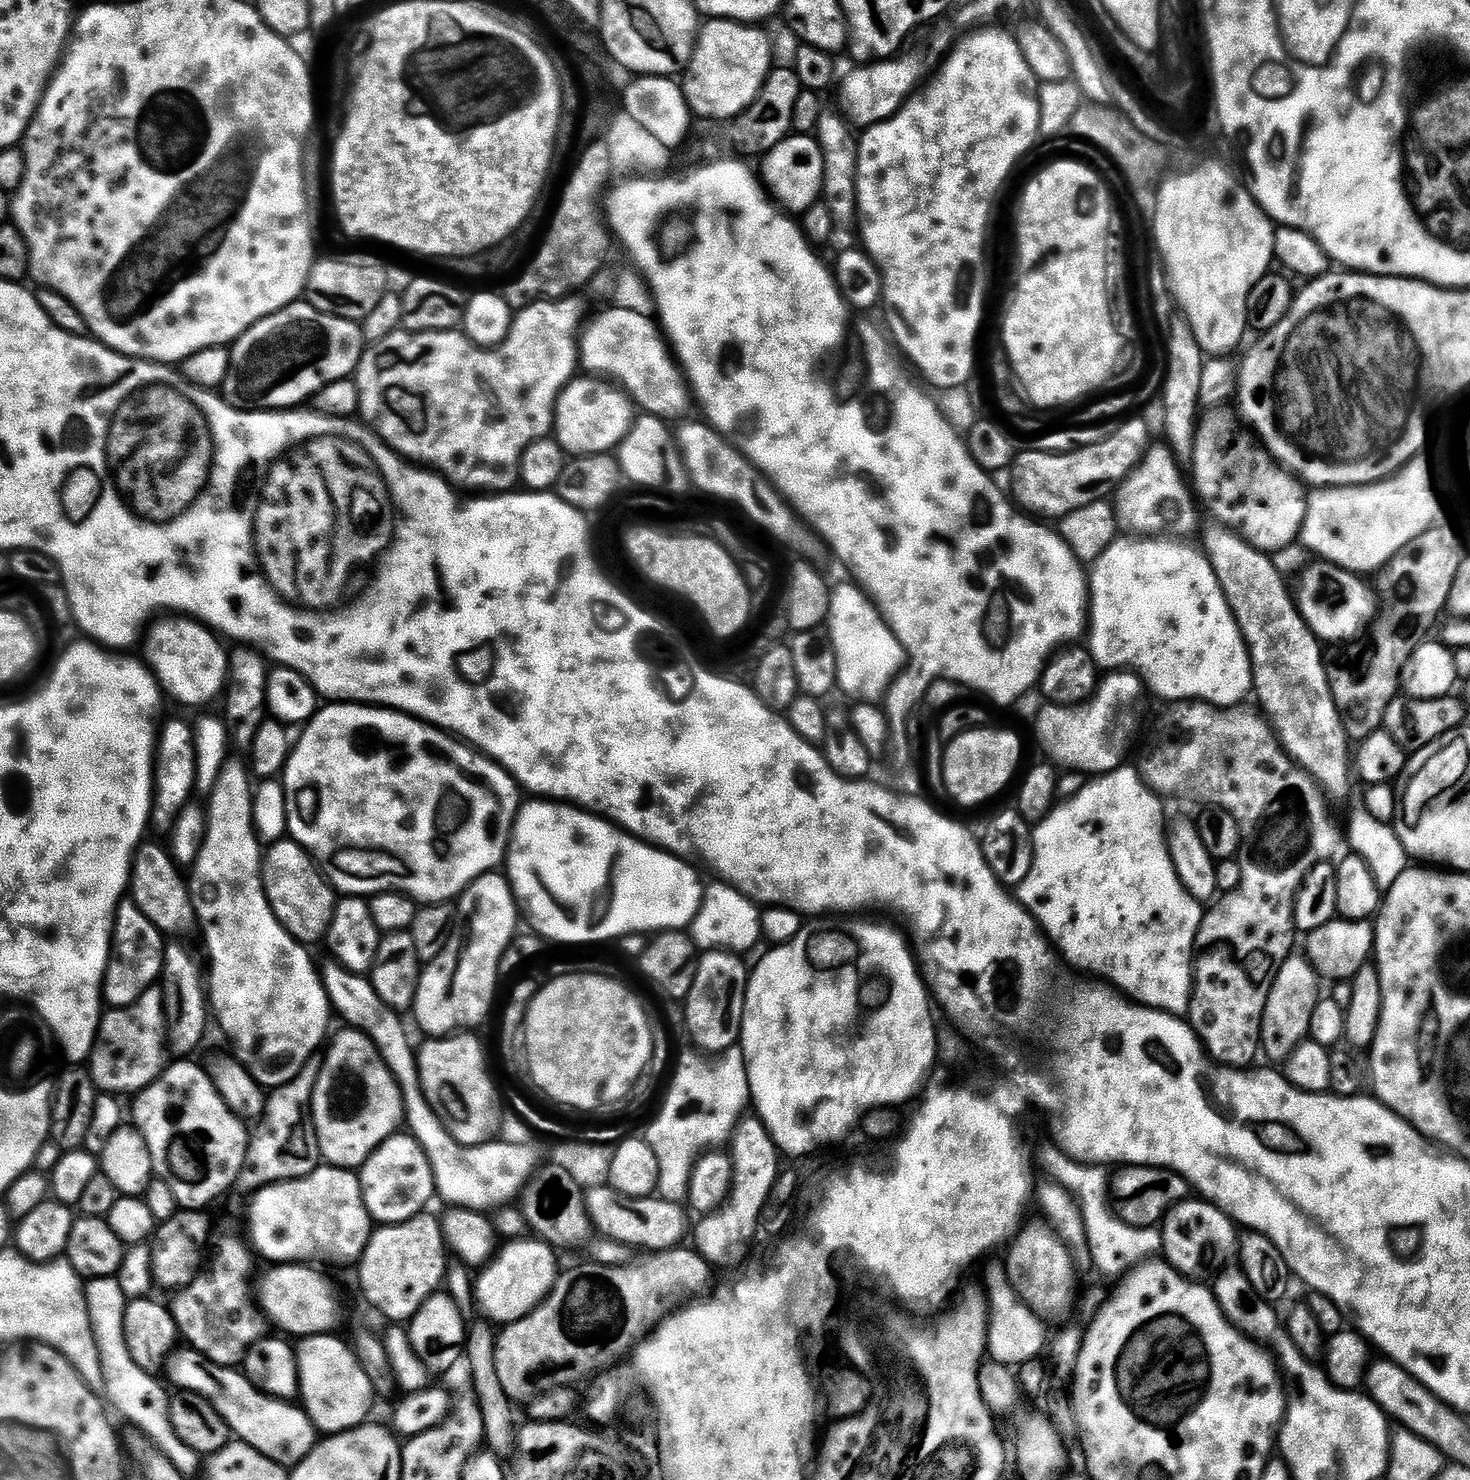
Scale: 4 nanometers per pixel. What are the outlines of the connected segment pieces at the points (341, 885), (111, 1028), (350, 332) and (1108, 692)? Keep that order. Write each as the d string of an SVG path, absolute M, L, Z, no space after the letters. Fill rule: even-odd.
M332 702L327 706L329 708L321 707L316 715L303 725L301 732L304 733L301 734L300 740L298 736L292 753L288 756L288 764L282 773L282 783L286 794L288 836L297 840L306 851L311 852L317 861L323 862L323 874L337 893L371 898L383 892L401 892L424 906L442 904L455 901L478 877L487 872L497 871L505 863L512 823L516 820L522 803L521 789L516 779L506 769L501 768L496 761L488 759L487 756L477 754L457 737L434 728L423 720L416 719L415 716L409 716L407 712L355 702ZM347 848L357 848L360 852L385 852L392 860L328 860L331 856L346 851Z
M153 986L125 1008L109 1007L101 1015L92 1054L86 1061L87 1071L104 1094L132 1092L139 1094L160 1077L166 1067L166 1021L164 1019L164 994Z
M297 302L286 306L282 310L278 310L274 314L270 314L266 318L259 320L254 326L250 326L250 330L246 330L239 338L231 345L230 348L230 363L228 373L222 385L222 395L224 400L231 408L241 408L244 412L262 412L265 410L296 410L304 404L311 401L319 392L326 386L330 386L339 380L347 380L356 371L356 367L360 364L360 357L364 354L366 341L361 325L355 320L347 320L346 318L338 318L330 314L322 314L322 310L318 310L314 306L310 306L307 302Z
M1130 670L1105 675L1089 702L1077 706L1043 705L1034 726L1045 756L1065 771L1103 775L1123 765L1130 738L1138 728L1138 714L1146 697L1145 685Z

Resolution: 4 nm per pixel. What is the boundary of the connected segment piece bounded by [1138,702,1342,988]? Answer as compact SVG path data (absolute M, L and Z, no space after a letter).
M1172 702L1165 708L1168 709L1165 710L1164 716L1157 718L1156 729L1153 730L1152 737L1145 742L1144 749L1140 752L1140 764L1138 763L1140 777L1157 794L1169 792L1172 796L1189 796L1192 800L1201 800L1204 806L1219 806L1223 808L1224 811L1229 812L1232 816L1240 831L1241 838L1238 851L1238 863L1240 865L1240 881L1238 886L1232 892L1223 893L1205 911L1197 936L1200 937L1200 940L1204 940L1204 944L1212 944L1212 940L1232 940L1232 944L1236 944L1236 948L1240 948L1240 956L1245 956L1245 960L1248 960L1248 972L1252 972L1252 980L1256 980L1256 988L1269 988L1268 980L1274 982L1272 972L1279 974L1280 967L1288 961L1289 956L1293 955L1295 948L1292 947L1295 946L1296 939L1298 939L1296 921L1292 919L1292 911L1296 905L1298 890L1302 886L1306 874L1310 874L1310 870L1314 870L1314 866L1333 859L1332 855L1335 854L1336 847L1342 844L1341 829L1340 832L1336 829L1336 824L1332 821L1331 814L1328 813L1327 802L1329 803L1329 801L1326 799L1320 785L1296 761L1291 760L1287 752L1280 747L1276 739L1276 733L1272 730L1272 725L1268 723L1267 719L1259 711L1256 711L1257 713L1247 712L1244 706L1218 708L1214 704L1205 704L1203 702Z

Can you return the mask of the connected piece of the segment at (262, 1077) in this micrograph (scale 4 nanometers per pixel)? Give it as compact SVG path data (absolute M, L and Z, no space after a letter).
M225 759L224 765L220 767L218 778L214 782L212 791L206 796L206 811L208 814L208 825L206 826L206 838L202 842L202 850L198 854L196 863L191 865L190 879L188 880L188 892L192 896L192 905L196 911L199 931L204 931L204 944L208 947L208 960L212 963L212 977L206 980L210 989L210 1008L214 1013L214 1020L220 1023L222 1031L228 1035L228 1040L233 1044L234 1055L243 1064L254 1079L258 1081L261 1088L275 1090L290 1082L306 1066L308 1060L313 1059L321 1051L328 1032L328 991L324 989L324 981L318 968L312 965L312 956L305 945L298 943L295 938L278 922L274 910L270 910L270 902L266 898L264 889L264 873L262 871L262 841L256 835L255 824L252 821L252 797L254 795L254 780L250 775L247 763L240 760Z

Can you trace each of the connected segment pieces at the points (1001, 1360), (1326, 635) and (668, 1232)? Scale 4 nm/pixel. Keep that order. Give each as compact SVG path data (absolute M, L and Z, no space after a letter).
M989 1257L985 1263L984 1280L989 1300L988 1351L991 1361L1009 1368L1019 1367L1032 1358L1039 1357L1048 1342L1044 1322L1024 1304L1009 1281L1007 1263L1000 1257Z
M1312 562L1299 573L1298 579L1300 579L1300 589L1295 589L1294 592L1296 607L1300 609L1306 626L1310 626L1310 630L1316 635L1317 640L1321 642L1327 642L1327 640L1352 640L1363 628L1365 631L1377 615L1378 602L1373 591L1370 588L1368 590L1367 586L1363 584L1365 581L1354 572L1337 568L1332 563Z
M610 1186L587 1189L584 1201L588 1207L588 1217L592 1219L592 1227L601 1237L627 1244L632 1250L648 1248L649 1253L666 1252L677 1247L680 1240L689 1231L690 1222L684 1217L683 1207L669 1200L645 1198L629 1200L621 1192L615 1192Z

